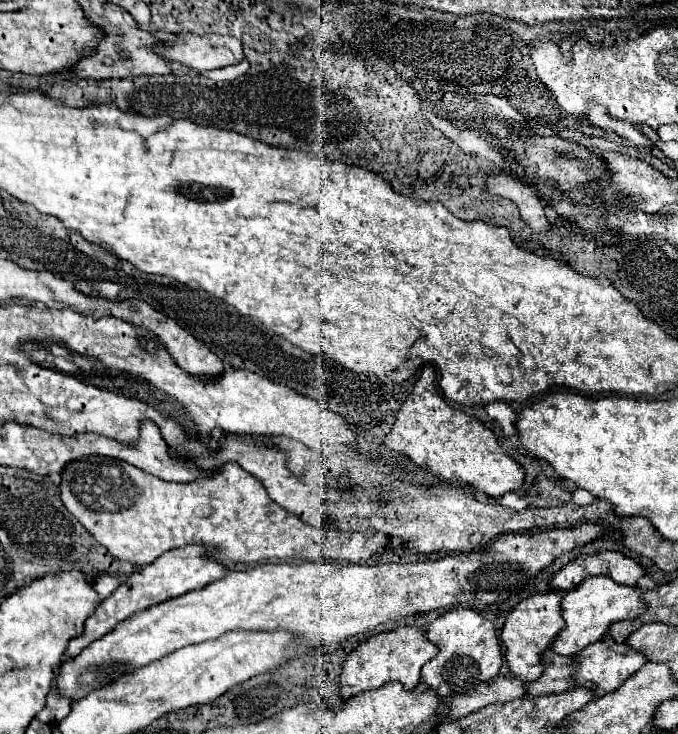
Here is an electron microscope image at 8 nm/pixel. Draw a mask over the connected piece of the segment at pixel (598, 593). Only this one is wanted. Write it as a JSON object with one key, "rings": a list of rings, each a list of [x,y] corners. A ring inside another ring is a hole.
{"rings":[[[598,575],[582,581],[576,589],[568,591],[562,597],[560,609],[562,609],[562,619],[566,627],[558,633],[558,639],[554,639],[550,649],[558,655],[574,655],[580,649],[588,647],[590,643],[602,639],[602,635],[608,631],[612,621],[634,619],[646,611],[646,605],[642,603],[642,591],[638,587],[618,585],[606,575]]]}

